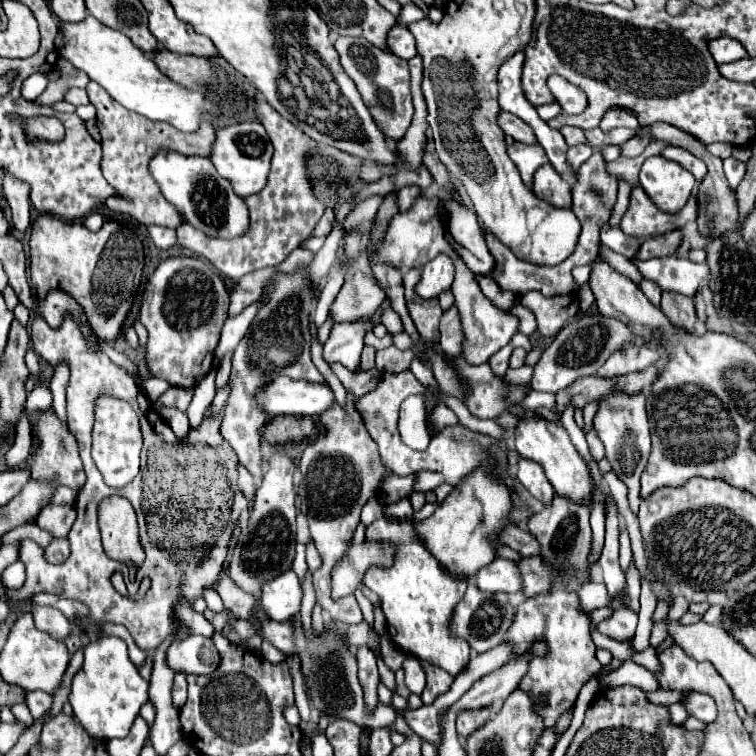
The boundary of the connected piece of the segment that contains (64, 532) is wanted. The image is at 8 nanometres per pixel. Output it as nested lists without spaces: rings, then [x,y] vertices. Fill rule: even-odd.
[[[62,504],[62,506],[46,506],[40,514],[36,524],[52,534],[58,536],[68,536],[72,524],[76,520],[76,510],[72,504]]]

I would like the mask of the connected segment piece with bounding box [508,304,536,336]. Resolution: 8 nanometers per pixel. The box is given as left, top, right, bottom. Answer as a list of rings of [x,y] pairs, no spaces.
[[[514,304],[508,312],[518,318],[518,322],[520,322],[518,332],[522,332],[526,336],[530,336],[530,334],[536,332],[536,318],[534,318],[534,314],[528,308],[524,308],[522,304]]]

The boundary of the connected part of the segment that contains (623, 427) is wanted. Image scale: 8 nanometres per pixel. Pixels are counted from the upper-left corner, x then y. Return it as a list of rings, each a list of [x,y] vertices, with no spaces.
[[[614,394],[606,396],[594,416],[594,428],[604,442],[606,448],[606,458],[610,460],[614,472],[618,478],[628,486],[628,500],[630,500],[630,510],[636,514],[638,504],[640,504],[640,476],[646,468],[646,460],[650,456],[650,428],[648,428],[648,418],[646,418],[646,406],[644,406],[644,396],[624,396],[624,394]]]

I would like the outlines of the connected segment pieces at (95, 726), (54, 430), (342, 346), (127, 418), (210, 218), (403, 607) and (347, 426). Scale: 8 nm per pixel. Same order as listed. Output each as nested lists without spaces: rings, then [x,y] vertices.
[[[104,636],[84,648],[84,664],[72,678],[70,704],[74,708],[74,718],[90,736],[104,742],[112,738],[124,738],[146,700],[148,682],[138,674],[138,668],[128,658],[124,640]]]
[[[28,412],[28,420],[36,424],[38,438],[42,440],[42,448],[38,458],[32,464],[32,478],[34,480],[58,480],[58,486],[68,486],[72,490],[80,490],[86,482],[84,468],[78,456],[78,446],[72,432],[56,418],[54,412]]]
[[[370,320],[334,324],[330,338],[324,344],[324,360],[340,362],[348,370],[356,370],[360,350],[364,348],[364,338],[372,328],[374,328],[374,324]]]
[[[112,396],[100,398],[96,408],[96,424],[93,427],[92,438],[91,455],[108,486],[122,488],[138,474],[142,432],[136,412],[132,412],[132,408],[124,400],[116,400]]]
[[[158,150],[150,160],[150,174],[158,182],[162,196],[178,210],[186,224],[196,226],[214,238],[236,238],[248,230],[248,210],[242,198],[238,198],[222,176],[218,176],[214,164],[200,156],[182,156],[178,152]]]
[[[386,516],[378,518],[366,528],[366,540],[386,541],[394,548],[392,566],[368,568],[364,576],[364,586],[380,598],[392,640],[404,654],[418,656],[450,674],[458,674],[470,658],[470,646],[466,640],[458,640],[450,632],[450,616],[466,592],[466,580],[450,576],[438,560],[434,560],[434,554],[416,538],[414,524],[410,520],[398,522]]]
[[[351,394],[347,395],[346,406],[332,404],[332,408],[322,412],[320,420],[326,424],[326,436],[318,436],[318,440],[308,444],[302,454],[298,496],[300,504],[306,508],[312,540],[322,554],[322,568],[326,568],[330,576],[332,566],[350,546],[348,542],[360,522],[362,506],[380,494],[382,478],[392,472],[384,468],[378,446],[364,428]]]

